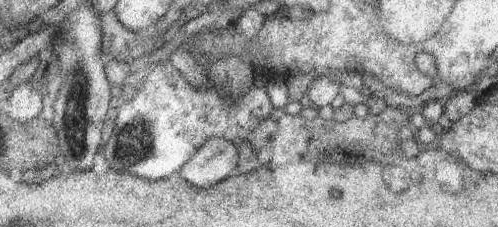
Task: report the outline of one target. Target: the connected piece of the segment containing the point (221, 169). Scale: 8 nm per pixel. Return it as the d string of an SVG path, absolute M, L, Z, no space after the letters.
M213 137L198 150L198 153L182 170L180 176L200 188L210 188L236 174L240 156L231 141Z

